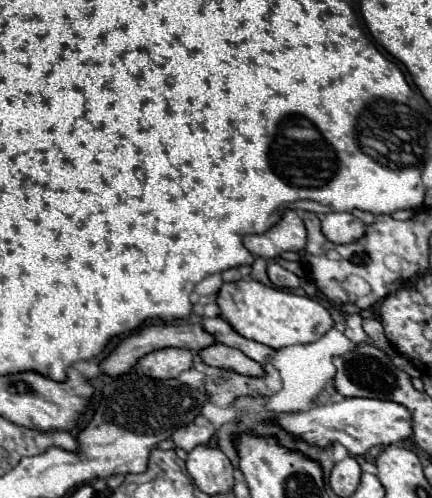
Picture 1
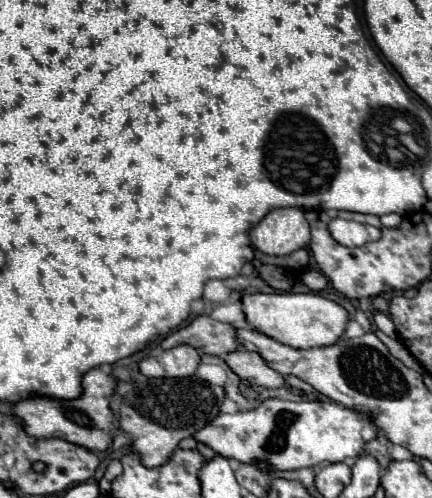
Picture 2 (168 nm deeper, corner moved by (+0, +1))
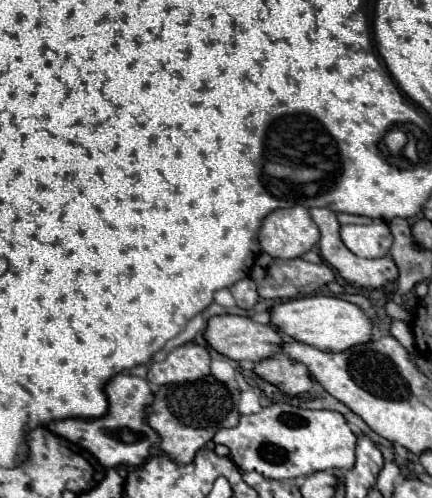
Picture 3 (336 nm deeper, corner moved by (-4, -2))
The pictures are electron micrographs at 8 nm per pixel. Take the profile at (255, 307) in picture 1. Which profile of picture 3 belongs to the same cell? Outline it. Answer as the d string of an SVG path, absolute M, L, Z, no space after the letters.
M314 295L290 299L270 309L270 323L280 327L282 335L288 335L300 343L308 343L322 351L346 351L352 345L366 343L372 333L372 321L350 301L333 295Z

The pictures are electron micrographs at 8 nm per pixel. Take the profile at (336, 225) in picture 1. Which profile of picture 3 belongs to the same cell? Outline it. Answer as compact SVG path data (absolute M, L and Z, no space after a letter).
M386 223L382 225L342 225L342 243L358 257L384 257L392 247L392 235Z

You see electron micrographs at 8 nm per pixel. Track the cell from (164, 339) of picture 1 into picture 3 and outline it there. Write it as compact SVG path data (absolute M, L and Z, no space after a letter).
M216 315L216 317L208 319L204 339L212 349L216 349L220 355L224 355L228 359L234 359L234 361L248 359L254 363L262 361L266 357L274 357L282 345L282 337L272 325L260 325L260 323L254 323L248 317L240 317L240 315Z

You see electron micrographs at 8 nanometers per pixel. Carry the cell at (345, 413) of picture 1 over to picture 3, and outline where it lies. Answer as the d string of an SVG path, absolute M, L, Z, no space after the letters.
M274 403L260 413L242 415L236 427L214 435L214 443L230 449L230 459L242 471L256 471L268 479L296 479L314 471L352 469L356 453L356 433L338 411L310 411L290 403Z

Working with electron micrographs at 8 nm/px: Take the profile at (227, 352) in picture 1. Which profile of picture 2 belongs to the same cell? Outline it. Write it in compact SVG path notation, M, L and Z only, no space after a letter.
M248 350L232 352L232 356L226 356L224 360L242 380L248 380L250 384L264 386L264 388L284 386L284 376L280 372L272 370L264 362L264 358L256 352L248 352Z

